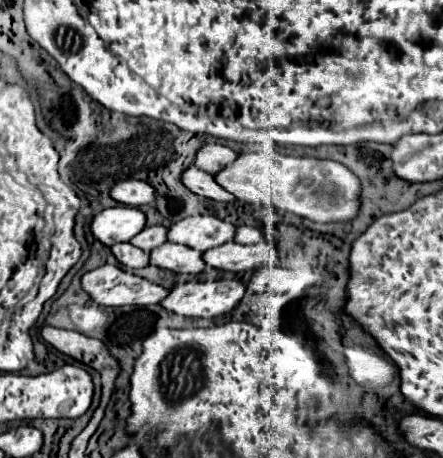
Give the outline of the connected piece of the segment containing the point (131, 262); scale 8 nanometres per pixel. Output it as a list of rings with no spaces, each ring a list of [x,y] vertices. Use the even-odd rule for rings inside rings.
[[[123,242],[123,244],[115,244],[111,246],[111,254],[117,258],[117,262],[125,268],[143,268],[147,266],[149,258],[147,258],[147,252],[131,246],[129,242]]]

